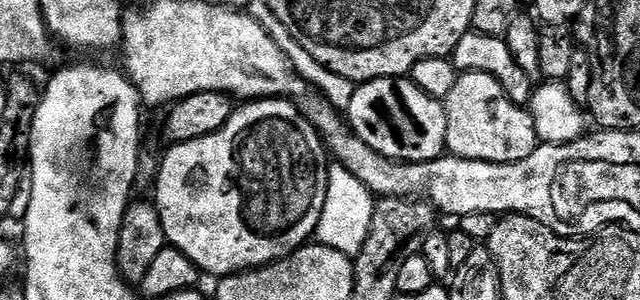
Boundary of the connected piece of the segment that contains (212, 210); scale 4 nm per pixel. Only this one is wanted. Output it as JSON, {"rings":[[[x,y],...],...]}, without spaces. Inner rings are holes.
{"rings":[[[268,97],[266,99],[251,99],[240,104],[234,115],[213,135],[205,135],[201,139],[186,141],[180,145],[172,144],[167,154],[162,154],[159,162],[159,175],[153,186],[153,204],[161,215],[163,230],[167,236],[167,245],[179,249],[204,274],[212,273],[215,279],[241,273],[244,269],[258,269],[260,265],[270,265],[272,261],[280,261],[292,249],[306,245],[316,236],[322,222],[322,208],[325,207],[329,160],[323,154],[323,141],[320,130],[303,116],[300,106],[291,99]]]}

